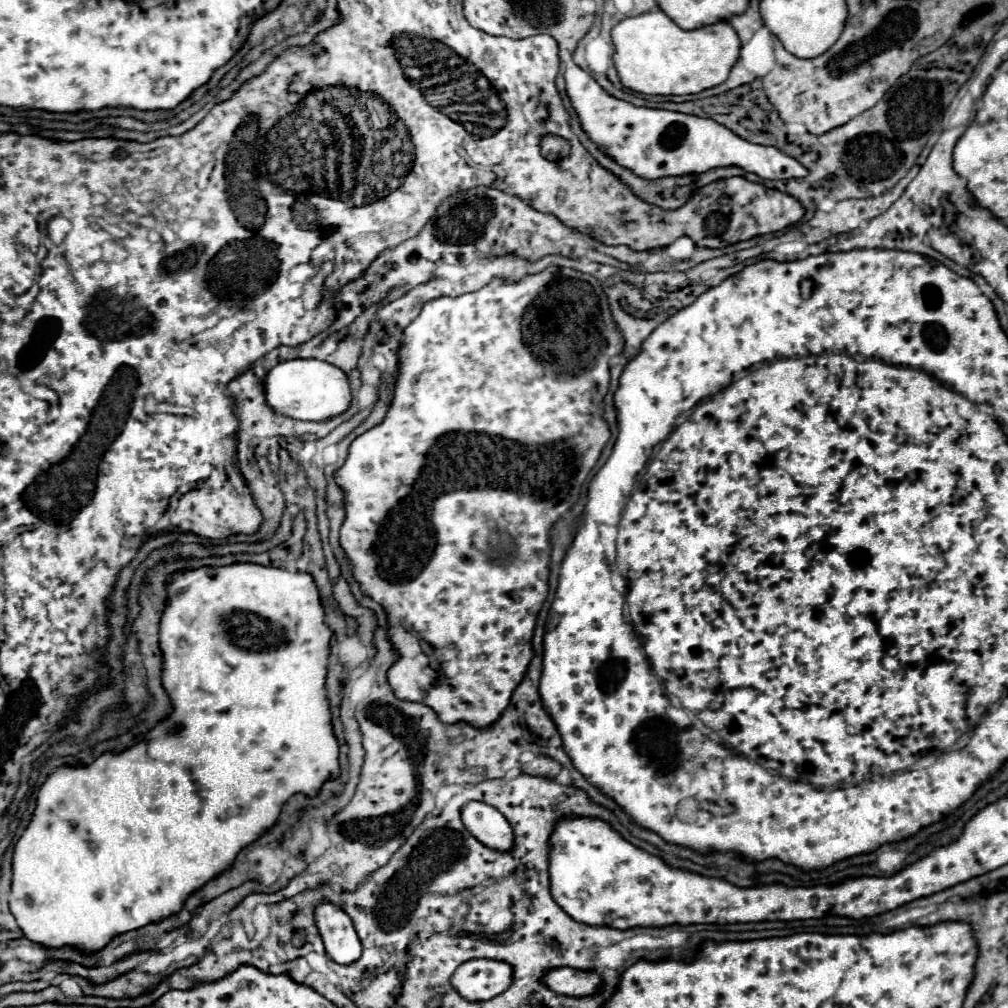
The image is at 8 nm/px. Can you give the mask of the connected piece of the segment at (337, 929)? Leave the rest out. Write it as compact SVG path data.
M321 901L315 907L315 923L325 943L325 951L333 961L349 965L361 957L361 941L351 917L341 907L331 901Z

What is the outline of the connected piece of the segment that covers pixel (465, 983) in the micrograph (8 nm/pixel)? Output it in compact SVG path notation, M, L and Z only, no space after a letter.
M489 959L461 963L451 975L451 987L467 1001L487 1001L511 985L511 967Z

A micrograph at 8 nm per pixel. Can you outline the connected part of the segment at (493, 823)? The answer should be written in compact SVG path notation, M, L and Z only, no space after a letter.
M471 801L461 809L461 821L483 845L497 851L509 851L513 847L511 825L495 807L481 801Z

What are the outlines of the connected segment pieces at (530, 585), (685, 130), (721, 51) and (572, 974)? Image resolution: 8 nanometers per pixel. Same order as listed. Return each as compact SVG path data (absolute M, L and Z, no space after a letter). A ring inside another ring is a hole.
M547 267L541 273L525 275L519 281L505 281L501 277L495 277L491 283L481 287L473 293L463 293L459 297L437 297L423 305L421 313L403 329L403 337L399 343L399 377L395 383L393 401L387 409L385 419L369 429L367 433L353 439L349 445L349 455L345 463L335 471L335 481L343 491L343 509L345 509L345 521L339 529L339 543L345 551L345 557L349 559L353 567L353 577L357 579L363 595L371 597L373 601L381 603L385 615L387 615L387 637L395 651L395 661L387 669L387 683L391 691L395 691L397 699L403 701L415 701L431 707L443 723L471 723L477 729L487 729L499 715L507 709L511 695L515 687L521 683L529 661L533 659L533 629L537 621L537 613L547 599L549 593L549 563L551 563L551 539L549 533L553 525L561 519L563 513L567 513L579 499L583 481L587 479L589 471L595 467L605 443L611 437L609 425L603 421L601 407L603 399L609 391L609 359L611 355L619 355L623 351L623 337L615 329L605 329L605 341L607 349L599 355L595 365L589 371L583 371L581 375L573 377L559 377L551 373L545 365L541 365L533 353L523 343L521 333L521 317L525 307L557 277L571 273L571 277L581 279L589 283L599 297L599 305L607 305L605 295L601 291L601 285L595 277L585 273L575 273L569 269L559 267ZM561 465L573 465L575 475L567 481L567 467Z
M569 63L565 69L567 95L579 115L585 133L607 151L619 165L631 169L635 175L645 179L659 179L669 175L703 173L715 167L737 165L745 171L759 175L761 179L793 179L805 177L809 171L793 157L781 153L777 147L755 145L731 129L719 125L713 119L703 119L697 115L685 115L667 109L635 107L623 99L609 95L591 73L583 71L579 65Z
M659 9L635 17L625 17L613 27L611 37L615 43L613 59L623 87L645 95L687 95L687 93L699 93L703 89L715 87L729 77L729 71L739 59L739 49L741 49L739 35L735 35L735 29L727 21L685 31Z
M557 967L557 969L545 971L545 975L541 977L541 983L545 987L549 987L553 993L583 997L583 995L593 995L599 989L601 977L597 973L591 973L591 971Z

